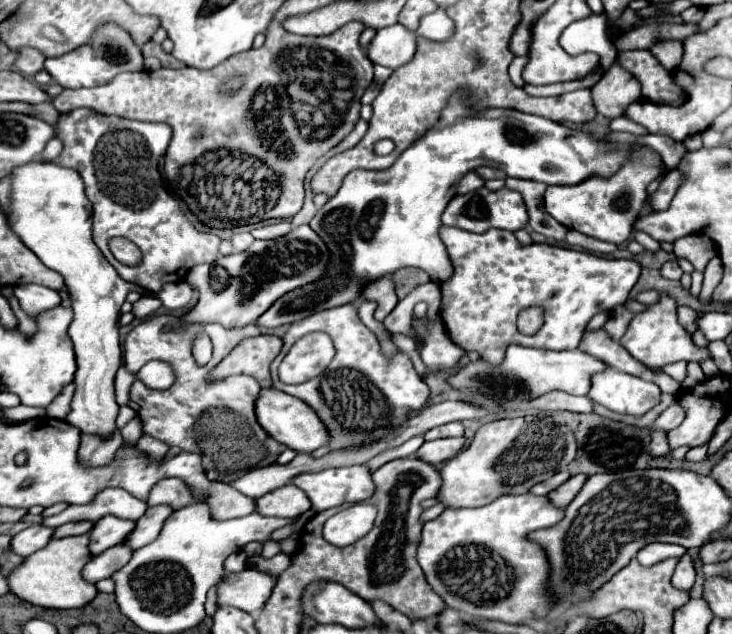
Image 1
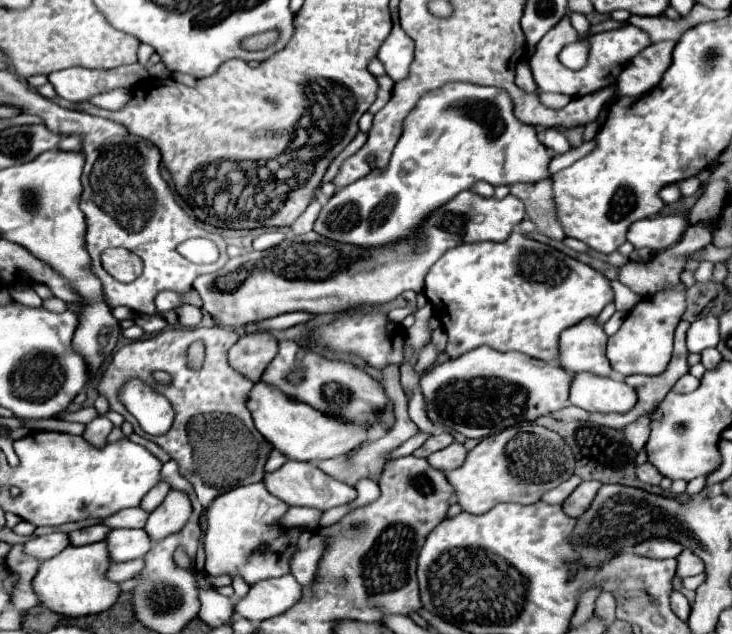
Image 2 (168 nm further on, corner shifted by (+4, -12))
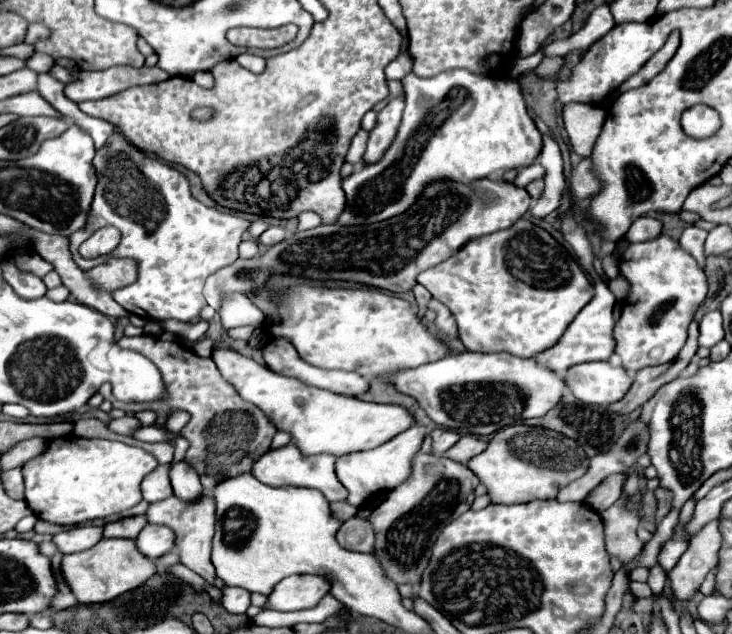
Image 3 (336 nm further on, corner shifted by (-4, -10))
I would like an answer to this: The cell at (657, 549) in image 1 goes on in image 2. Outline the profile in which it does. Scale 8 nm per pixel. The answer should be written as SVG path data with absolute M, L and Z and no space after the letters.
M648 538L632 548L640 556L656 556L656 558L676 558L684 548L682 544L670 538Z

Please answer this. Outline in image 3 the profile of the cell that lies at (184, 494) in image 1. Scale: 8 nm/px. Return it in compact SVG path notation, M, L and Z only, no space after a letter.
M158 466L154 472L150 472L142 482L142 494L146 502L158 502L172 496L172 486L168 478L168 466Z

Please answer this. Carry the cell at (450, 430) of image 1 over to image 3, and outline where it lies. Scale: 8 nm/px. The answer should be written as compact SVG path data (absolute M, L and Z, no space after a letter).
M436 428L432 432L432 452L434 454L444 454L448 448L452 448L458 440L460 440L460 434L454 432L454 430L446 430L446 428Z

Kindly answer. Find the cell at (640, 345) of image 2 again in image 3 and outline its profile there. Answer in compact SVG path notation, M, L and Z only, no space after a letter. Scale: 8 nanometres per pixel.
M662 234L662 236L658 236L656 240L650 240L650 242L630 244L630 248L622 254L618 268L620 268L620 274L628 278L632 290L630 290L628 298L624 300L622 316L614 326L616 354L622 360L622 368L632 376L646 366L666 364L666 362L672 362L678 356L678 352L682 350L682 346L686 342L686 328L692 322L696 308L706 298L708 284L706 284L704 270L698 268L696 260L686 250L682 250L682 246L676 240L668 238L666 234Z

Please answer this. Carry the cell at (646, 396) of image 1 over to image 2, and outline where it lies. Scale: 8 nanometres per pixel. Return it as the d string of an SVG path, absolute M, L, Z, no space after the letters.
M578 372L572 376L570 404L590 412L628 412L636 404L636 396L622 380Z

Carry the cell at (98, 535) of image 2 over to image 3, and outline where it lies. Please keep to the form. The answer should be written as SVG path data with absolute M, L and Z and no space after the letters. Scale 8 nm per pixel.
M146 516L122 518L120 522L110 522L104 526L104 538L136 538L146 526Z

